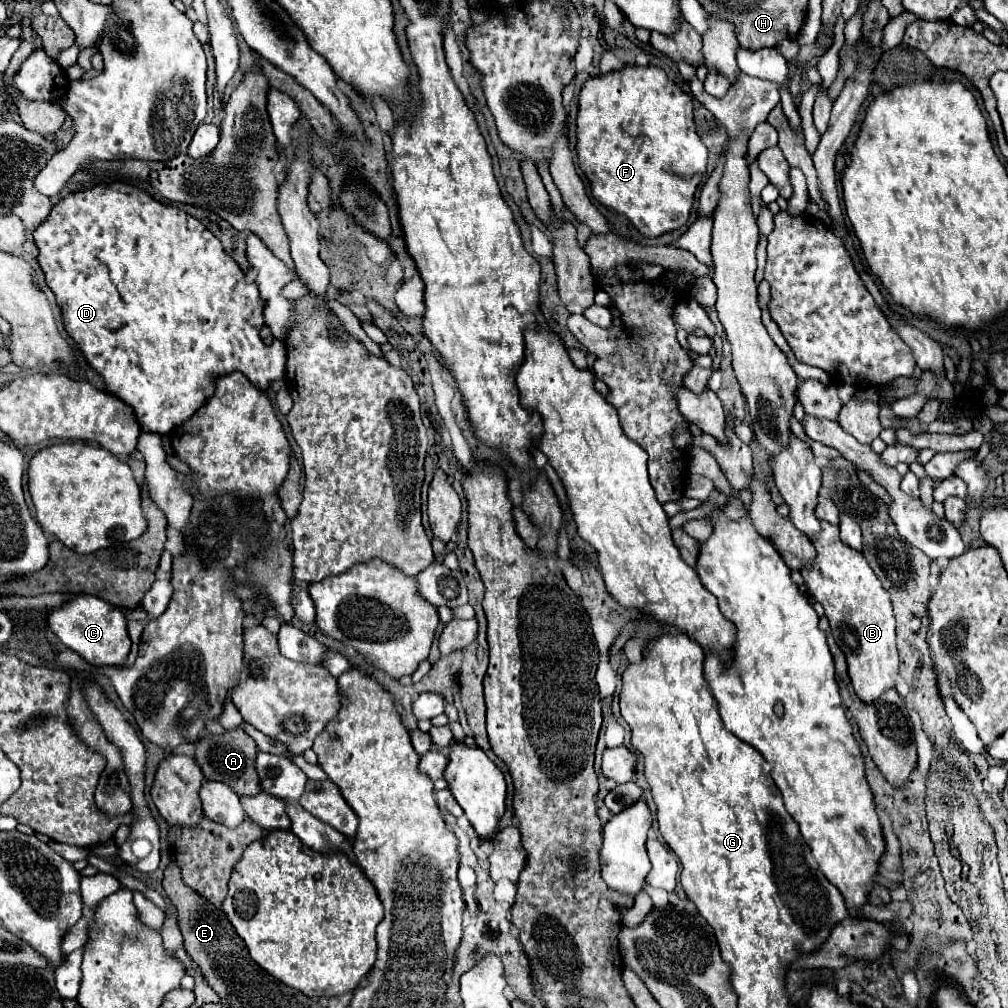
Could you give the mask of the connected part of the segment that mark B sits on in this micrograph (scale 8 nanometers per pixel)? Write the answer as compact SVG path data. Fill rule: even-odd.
M826 521L820 523L822 531L818 531L818 539L812 539L818 555L810 567L802 567L802 577L810 595L826 611L832 635L846 655L848 675L856 695L864 703L872 703L886 689L894 687L892 675L898 673L896 621L892 615L890 595L882 589L864 555L840 541L838 525Z

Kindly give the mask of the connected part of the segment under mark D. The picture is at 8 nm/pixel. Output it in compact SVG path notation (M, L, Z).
M126 183L96 185L92 189L82 189L82 191L70 193L60 203L56 203L52 207L46 223L42 223L34 231L34 241L40 251L38 263L46 275L48 287L56 295L56 303L62 311L62 321L64 321L68 335L76 341L78 349L84 353L88 365L104 377L106 389L134 409L136 419L144 433L168 435L174 427L178 427L186 419L190 419L214 395L216 379L222 375L228 375L232 371L244 373L250 379L250 383L260 391L266 391L274 381L284 379L286 347L268 347L268 345L264 345L264 341L260 337L260 331L266 325L266 321L264 321L264 303L262 303L262 297L258 295L258 285L246 283L244 271L232 257L228 257L224 253L222 243L198 219L190 217L182 209L162 205L162 203L154 201L146 191L130 187Z

